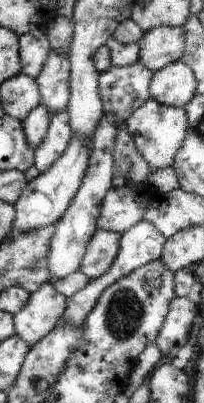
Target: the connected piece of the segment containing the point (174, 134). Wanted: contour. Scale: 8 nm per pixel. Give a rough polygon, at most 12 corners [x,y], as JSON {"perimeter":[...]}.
{"perimeter":[[149,100],[127,127],[155,172],[175,164],[185,107]]}

